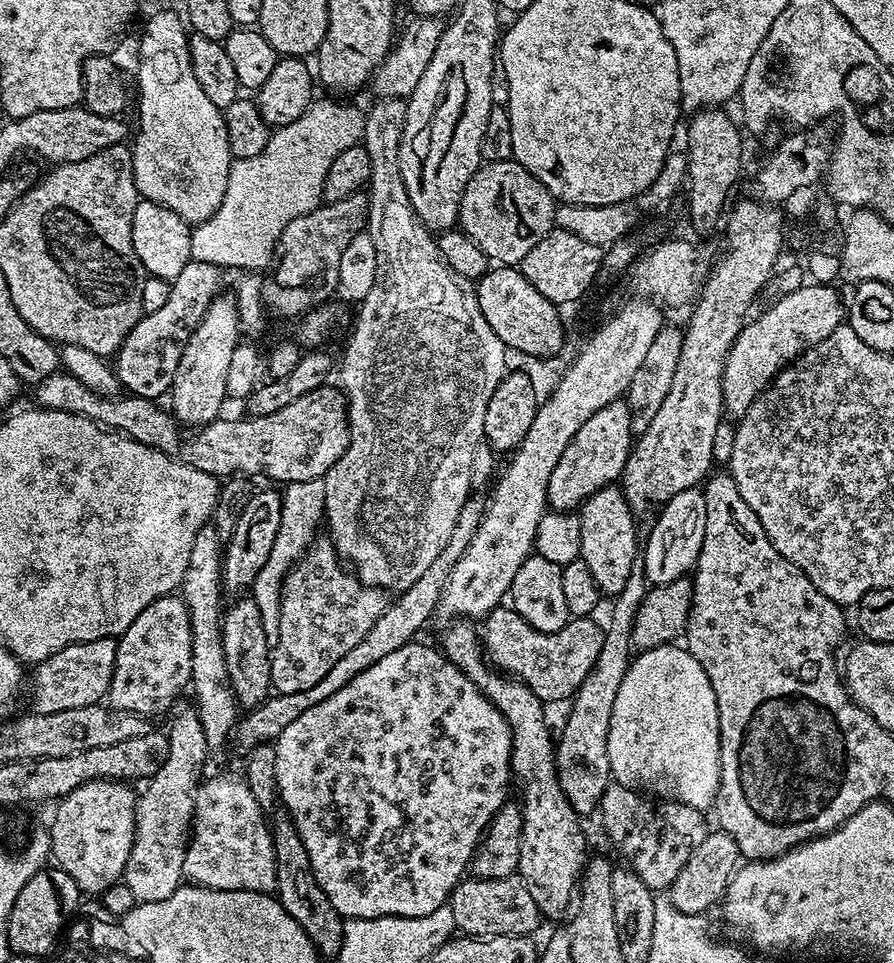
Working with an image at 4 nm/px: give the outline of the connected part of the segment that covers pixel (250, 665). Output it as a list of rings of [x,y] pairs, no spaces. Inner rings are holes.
[[[236,598],[223,609],[221,640],[224,643],[226,670],[236,703],[241,709],[258,707],[273,691],[272,650],[266,638],[266,626],[262,626],[262,610],[258,610],[255,599]]]

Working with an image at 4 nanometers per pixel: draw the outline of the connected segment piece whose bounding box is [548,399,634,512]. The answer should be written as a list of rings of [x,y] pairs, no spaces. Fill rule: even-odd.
[[[623,399],[602,406],[594,418],[589,418],[586,426],[574,434],[570,446],[558,458],[554,474],[550,474],[548,483],[548,503],[555,511],[570,512],[579,509],[598,490],[615,485],[628,461],[632,450],[634,435],[631,430],[631,411]]]

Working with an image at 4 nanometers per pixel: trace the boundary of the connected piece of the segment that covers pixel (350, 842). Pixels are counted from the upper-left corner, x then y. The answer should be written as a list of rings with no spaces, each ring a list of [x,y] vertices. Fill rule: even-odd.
[[[413,642],[386,654],[386,658],[374,662],[370,670],[362,670],[358,678],[350,678],[342,690],[330,694],[326,702],[310,706],[310,710],[299,715],[282,734],[274,740],[277,754],[276,791],[283,811],[292,819],[302,843],[309,854],[310,866],[318,886],[326,890],[330,906],[338,914],[350,920],[382,918],[383,916],[401,916],[418,918],[434,914],[434,910],[447,905],[453,890],[469,871],[472,857],[480,847],[482,837],[488,825],[496,819],[496,813],[509,799],[512,780],[512,731],[506,718],[495,706],[481,694],[462,674],[454,662],[450,662],[439,647]]]

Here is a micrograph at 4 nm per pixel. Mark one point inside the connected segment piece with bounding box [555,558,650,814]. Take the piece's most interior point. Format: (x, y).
(582, 760)

